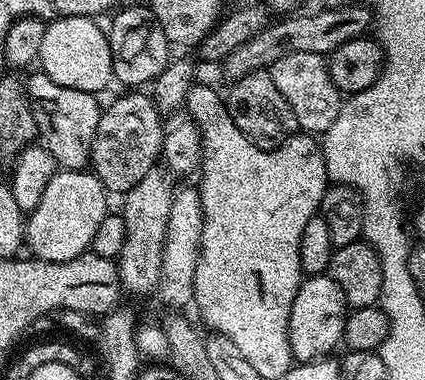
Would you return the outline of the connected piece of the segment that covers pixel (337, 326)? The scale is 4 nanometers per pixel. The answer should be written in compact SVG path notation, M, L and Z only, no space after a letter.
M328 273L306 277L299 292L295 292L295 304L291 304L289 317L289 343L294 363L316 362L332 355L332 350L342 345L346 313L343 292L339 292L339 284L335 284Z

